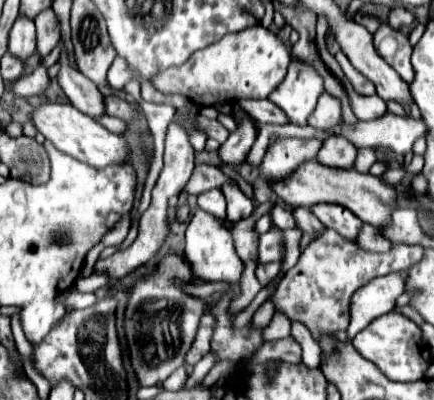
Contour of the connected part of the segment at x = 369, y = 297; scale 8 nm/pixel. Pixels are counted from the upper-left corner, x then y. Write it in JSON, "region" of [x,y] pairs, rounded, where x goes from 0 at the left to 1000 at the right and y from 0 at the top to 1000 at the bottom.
{"region":[[[910,678],[887,693],[869,693],[841,718],[832,718],[809,748],[809,813],[800,823],[800,858],[841,823],[859,798],[910,773],[915,743],[929,733],[938,703],[933,678]]]}

